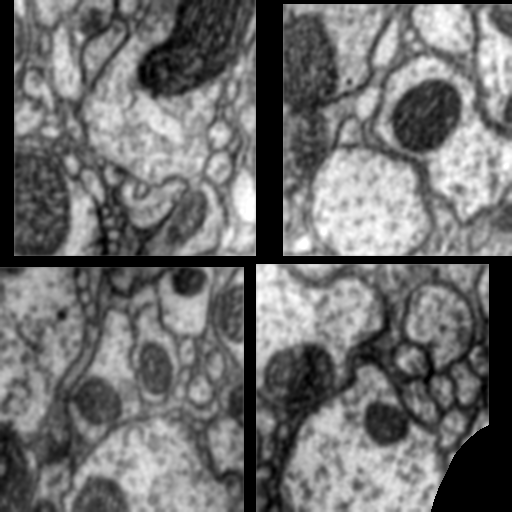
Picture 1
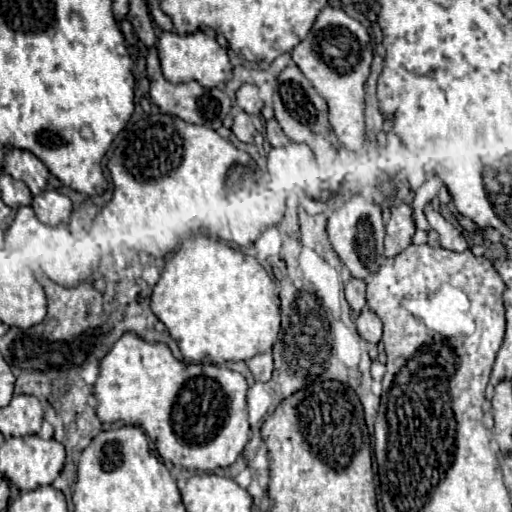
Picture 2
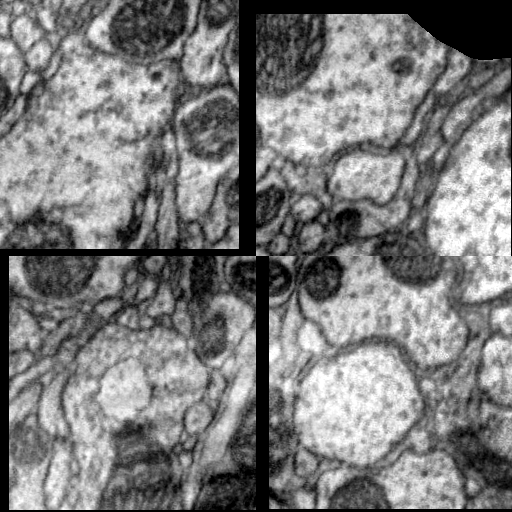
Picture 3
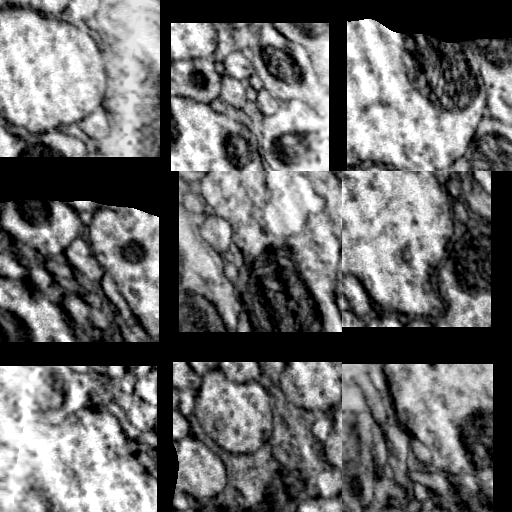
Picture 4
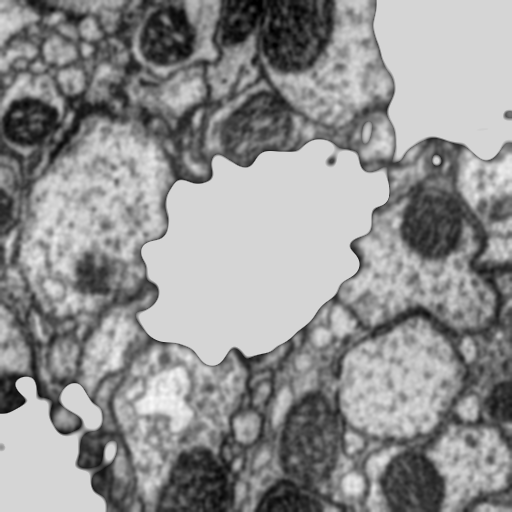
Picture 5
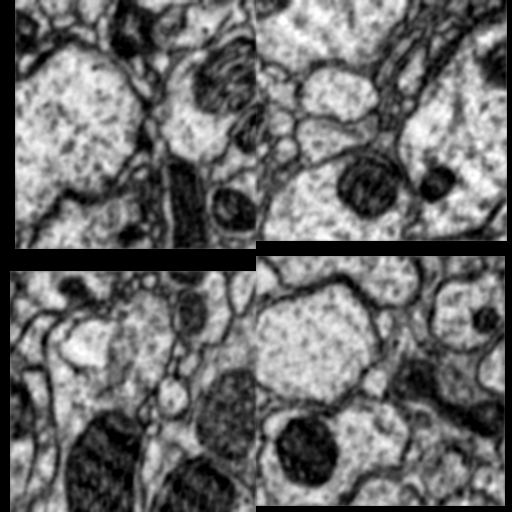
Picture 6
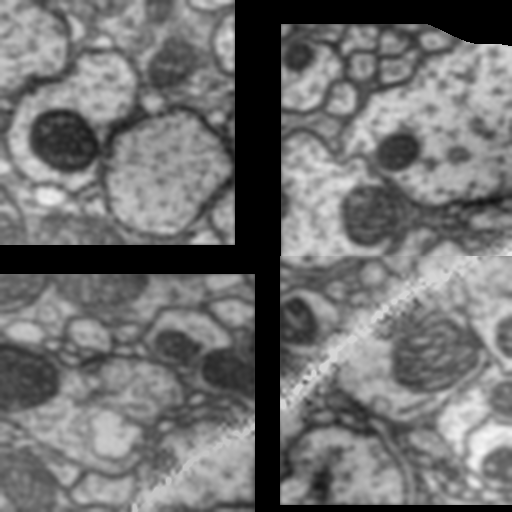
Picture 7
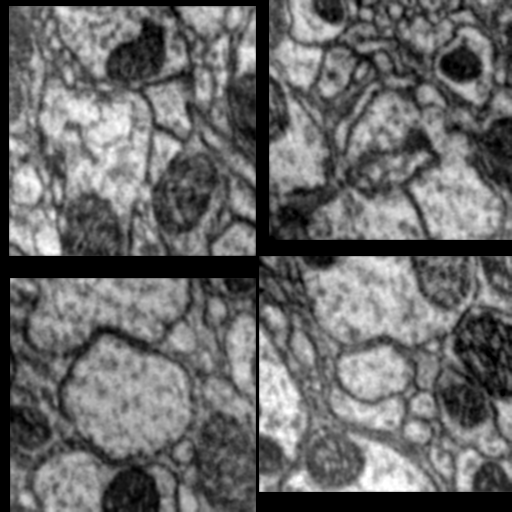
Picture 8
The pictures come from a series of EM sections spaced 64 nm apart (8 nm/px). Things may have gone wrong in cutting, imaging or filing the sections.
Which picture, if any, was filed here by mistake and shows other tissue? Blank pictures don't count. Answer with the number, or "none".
none

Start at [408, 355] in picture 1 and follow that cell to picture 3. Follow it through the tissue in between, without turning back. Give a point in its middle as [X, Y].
[506, 320]

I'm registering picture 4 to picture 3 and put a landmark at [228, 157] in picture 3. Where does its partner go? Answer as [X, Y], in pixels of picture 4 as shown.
[298, 31]

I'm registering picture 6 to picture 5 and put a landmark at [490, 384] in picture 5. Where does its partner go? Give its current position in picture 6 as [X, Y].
[402, 361]

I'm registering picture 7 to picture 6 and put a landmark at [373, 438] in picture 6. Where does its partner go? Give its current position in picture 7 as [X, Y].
[101, 82]

